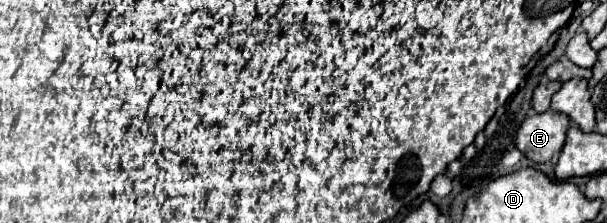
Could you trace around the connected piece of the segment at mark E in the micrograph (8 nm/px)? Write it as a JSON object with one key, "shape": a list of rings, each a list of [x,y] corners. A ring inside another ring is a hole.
{"shape":[[[543,112],[525,118],[517,130],[515,146],[531,162],[551,162],[565,144],[569,120],[559,112]]]}

